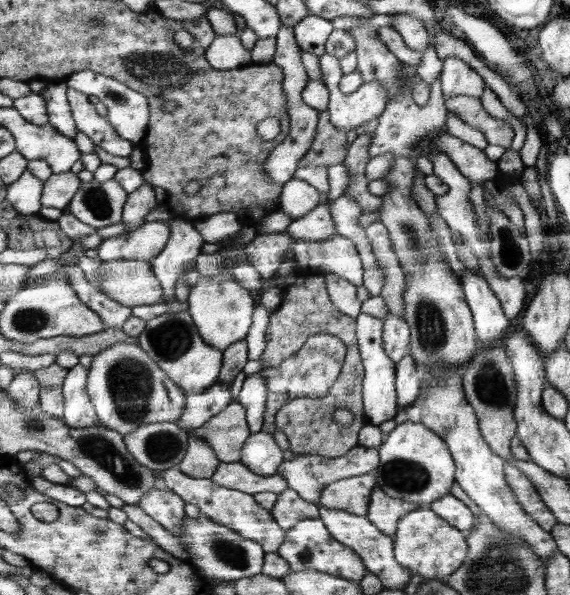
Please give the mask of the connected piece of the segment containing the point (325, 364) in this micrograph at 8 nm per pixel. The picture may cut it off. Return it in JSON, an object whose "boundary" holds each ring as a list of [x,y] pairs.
{"boundary":[[[316,333],[309,336],[307,343],[299,349],[295,356],[289,357],[279,367],[265,368],[259,375],[265,379],[267,400],[265,403],[264,423],[261,432],[275,433],[276,413],[286,404],[299,398],[325,398],[343,371],[348,346],[340,338],[328,333]]]}

